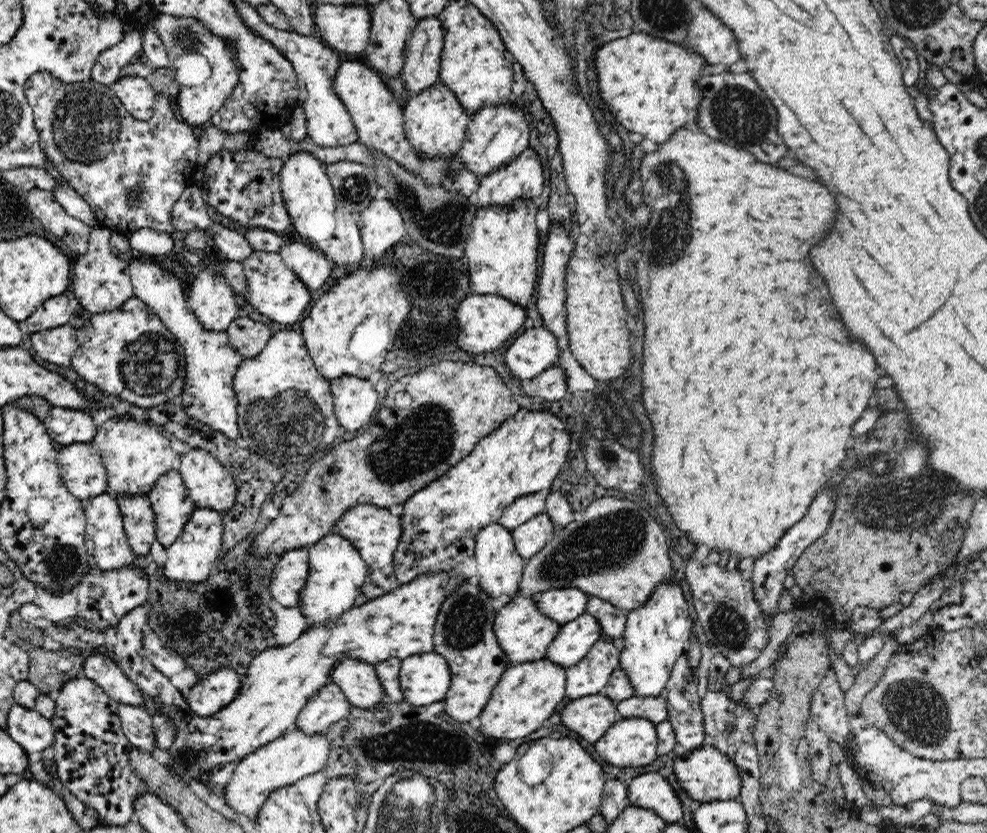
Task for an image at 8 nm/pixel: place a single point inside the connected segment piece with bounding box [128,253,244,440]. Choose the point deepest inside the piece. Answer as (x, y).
(211, 361)

